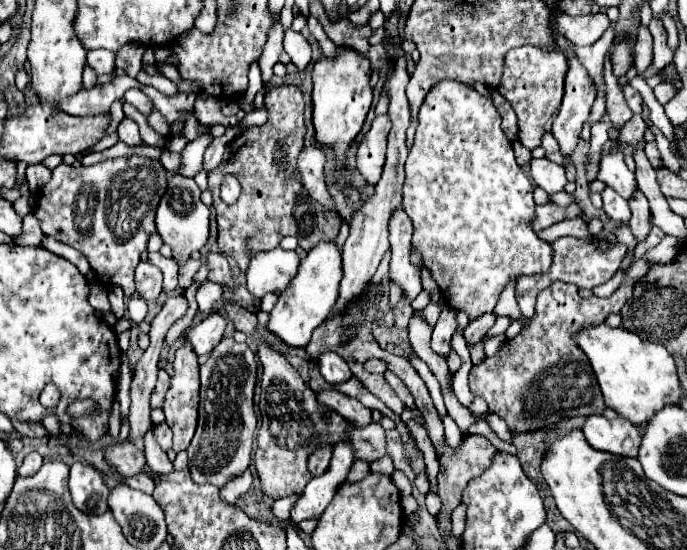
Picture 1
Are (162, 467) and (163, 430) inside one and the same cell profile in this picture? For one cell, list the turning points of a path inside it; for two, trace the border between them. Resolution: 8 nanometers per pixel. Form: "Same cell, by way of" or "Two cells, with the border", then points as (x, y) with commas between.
Two cells, with the border (152, 427), (156, 440), (160, 445), (160, 448), (162, 448), (164, 452), (167, 452)

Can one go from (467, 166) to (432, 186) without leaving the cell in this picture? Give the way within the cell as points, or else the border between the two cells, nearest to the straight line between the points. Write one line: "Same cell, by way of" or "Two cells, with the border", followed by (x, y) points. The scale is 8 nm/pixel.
Same cell, by way of (452, 196), (435, 189)

